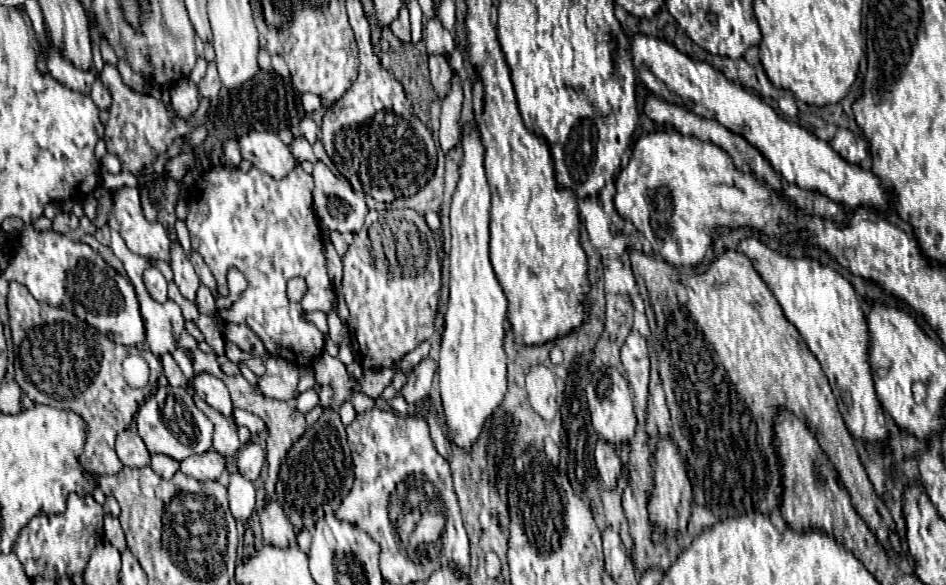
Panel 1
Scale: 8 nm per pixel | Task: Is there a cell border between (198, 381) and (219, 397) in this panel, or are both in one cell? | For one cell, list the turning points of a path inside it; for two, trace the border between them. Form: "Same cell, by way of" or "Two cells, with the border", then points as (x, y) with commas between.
Same cell, by way of (209, 389)

